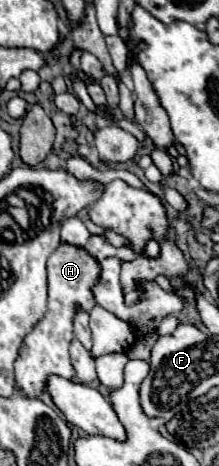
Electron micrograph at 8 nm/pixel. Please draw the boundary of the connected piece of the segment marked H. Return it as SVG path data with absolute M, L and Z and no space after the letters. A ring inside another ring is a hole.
M60 243L60 247L50 255L48 259L48 311L44 319L40 319L32 331L24 337L20 355L16 359L16 385L20 385L22 395L40 395L44 391L46 377L50 373L72 379L74 369L70 363L70 343L76 337L74 335L74 317L78 311L90 313L90 309L96 305L94 299L94 285L100 281L100 263L82 247Z

